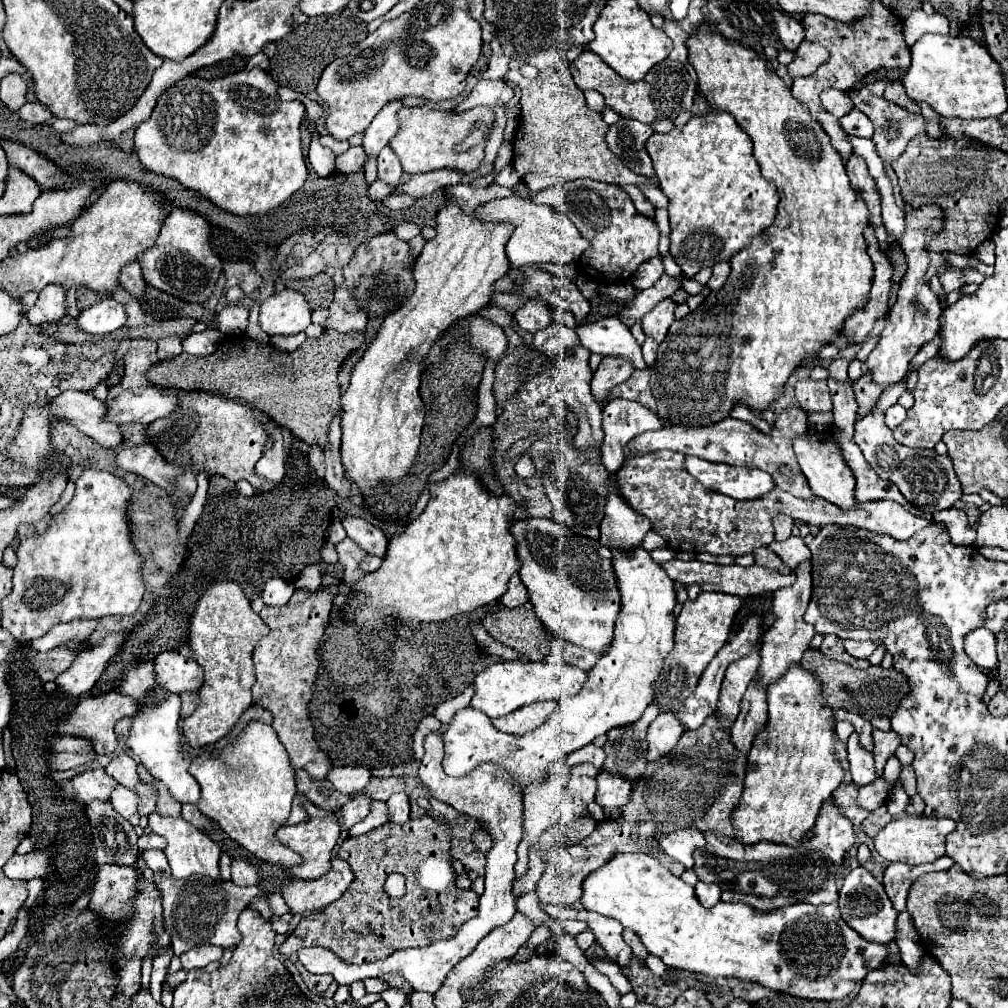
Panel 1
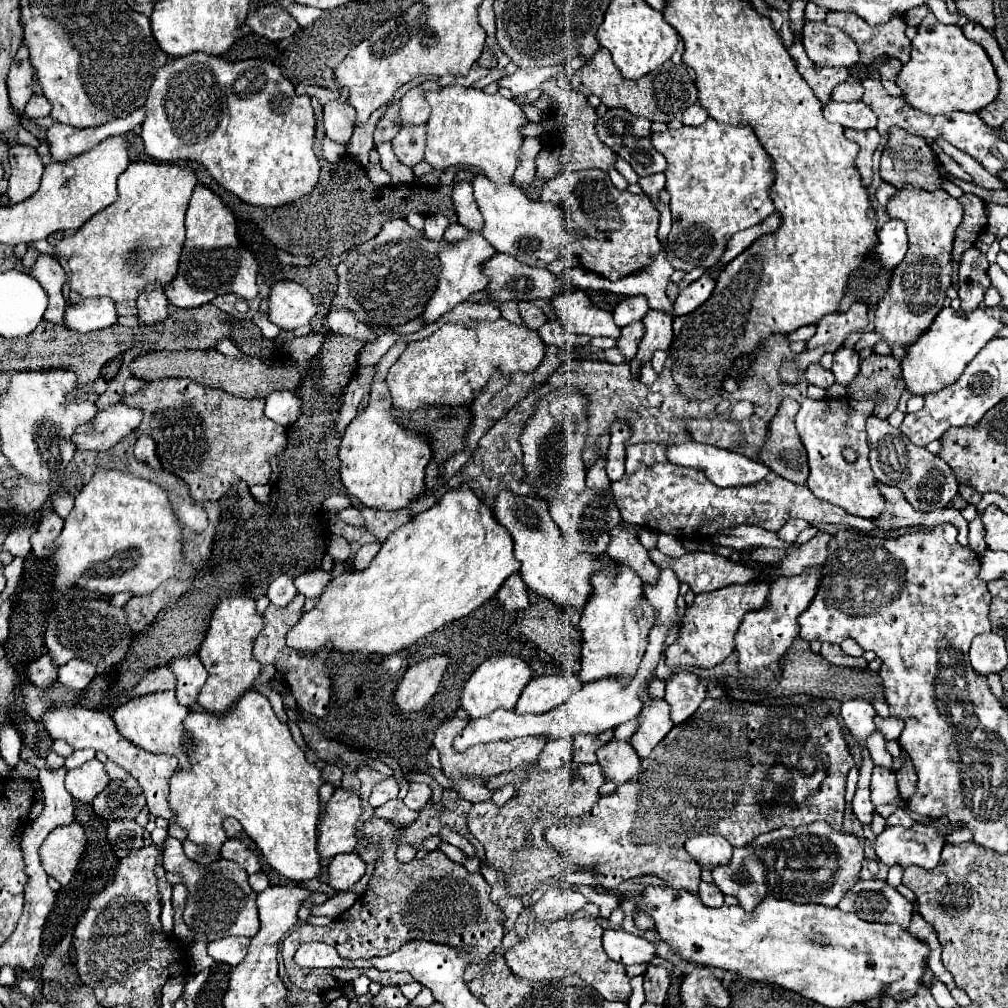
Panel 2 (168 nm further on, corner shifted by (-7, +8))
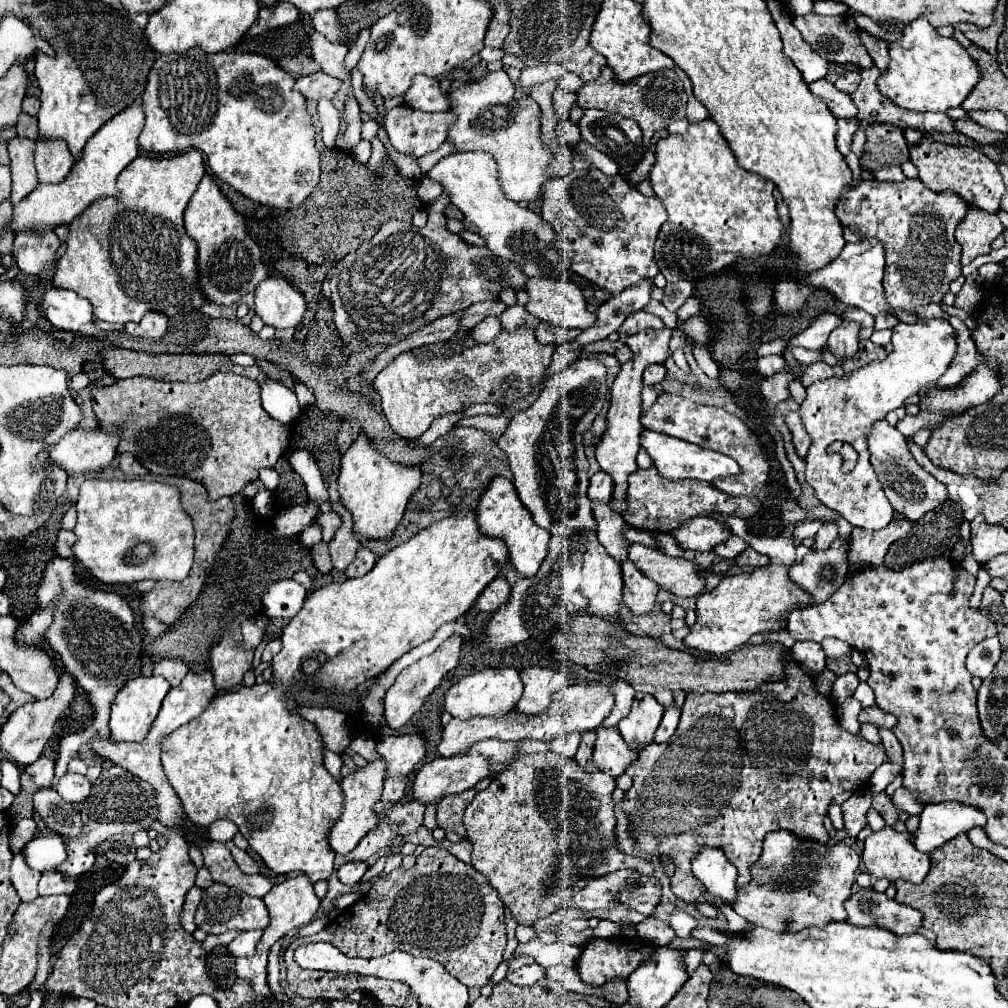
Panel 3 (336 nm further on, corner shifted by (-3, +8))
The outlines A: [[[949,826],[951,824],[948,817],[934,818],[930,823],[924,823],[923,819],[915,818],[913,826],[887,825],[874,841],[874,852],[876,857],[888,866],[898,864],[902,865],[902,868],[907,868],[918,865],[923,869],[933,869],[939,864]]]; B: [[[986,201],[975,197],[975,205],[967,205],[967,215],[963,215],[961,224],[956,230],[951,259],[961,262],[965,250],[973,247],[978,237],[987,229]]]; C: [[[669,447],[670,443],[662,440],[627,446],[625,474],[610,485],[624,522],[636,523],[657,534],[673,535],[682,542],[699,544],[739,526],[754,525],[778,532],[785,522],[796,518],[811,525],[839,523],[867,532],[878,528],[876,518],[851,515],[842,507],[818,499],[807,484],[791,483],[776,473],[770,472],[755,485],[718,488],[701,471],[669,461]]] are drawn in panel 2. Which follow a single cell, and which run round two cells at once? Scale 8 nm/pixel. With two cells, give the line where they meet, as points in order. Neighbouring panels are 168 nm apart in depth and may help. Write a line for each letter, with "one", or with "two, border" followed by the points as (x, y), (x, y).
A: one
B: one
C: one

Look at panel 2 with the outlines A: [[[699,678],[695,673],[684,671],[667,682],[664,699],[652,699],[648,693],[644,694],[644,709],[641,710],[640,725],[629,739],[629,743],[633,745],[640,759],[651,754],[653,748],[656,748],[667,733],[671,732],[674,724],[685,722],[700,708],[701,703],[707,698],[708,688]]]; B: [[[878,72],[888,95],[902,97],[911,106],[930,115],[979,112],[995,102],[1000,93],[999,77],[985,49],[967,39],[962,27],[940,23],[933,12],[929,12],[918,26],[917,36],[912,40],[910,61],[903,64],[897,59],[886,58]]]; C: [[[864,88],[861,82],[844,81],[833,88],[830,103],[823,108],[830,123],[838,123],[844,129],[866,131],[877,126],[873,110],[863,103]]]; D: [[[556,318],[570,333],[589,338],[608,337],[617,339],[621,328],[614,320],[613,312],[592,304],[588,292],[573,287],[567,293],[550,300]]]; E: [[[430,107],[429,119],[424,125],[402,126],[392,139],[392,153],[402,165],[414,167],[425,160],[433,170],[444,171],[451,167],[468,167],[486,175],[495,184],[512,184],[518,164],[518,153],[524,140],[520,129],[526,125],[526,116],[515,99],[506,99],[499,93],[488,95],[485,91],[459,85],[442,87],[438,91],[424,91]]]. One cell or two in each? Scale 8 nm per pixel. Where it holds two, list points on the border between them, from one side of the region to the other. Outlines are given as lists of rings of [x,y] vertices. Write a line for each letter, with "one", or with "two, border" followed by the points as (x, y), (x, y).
A: two, border (664, 698), (670, 707), (670, 716), (673, 724)
B: two, border (904, 64), (900, 68), (895, 80), (901, 89), (902, 96)
C: two, border (831, 100), (847, 101), (862, 100)
D: one
E: two, border (426, 124), (424, 132), (424, 159)

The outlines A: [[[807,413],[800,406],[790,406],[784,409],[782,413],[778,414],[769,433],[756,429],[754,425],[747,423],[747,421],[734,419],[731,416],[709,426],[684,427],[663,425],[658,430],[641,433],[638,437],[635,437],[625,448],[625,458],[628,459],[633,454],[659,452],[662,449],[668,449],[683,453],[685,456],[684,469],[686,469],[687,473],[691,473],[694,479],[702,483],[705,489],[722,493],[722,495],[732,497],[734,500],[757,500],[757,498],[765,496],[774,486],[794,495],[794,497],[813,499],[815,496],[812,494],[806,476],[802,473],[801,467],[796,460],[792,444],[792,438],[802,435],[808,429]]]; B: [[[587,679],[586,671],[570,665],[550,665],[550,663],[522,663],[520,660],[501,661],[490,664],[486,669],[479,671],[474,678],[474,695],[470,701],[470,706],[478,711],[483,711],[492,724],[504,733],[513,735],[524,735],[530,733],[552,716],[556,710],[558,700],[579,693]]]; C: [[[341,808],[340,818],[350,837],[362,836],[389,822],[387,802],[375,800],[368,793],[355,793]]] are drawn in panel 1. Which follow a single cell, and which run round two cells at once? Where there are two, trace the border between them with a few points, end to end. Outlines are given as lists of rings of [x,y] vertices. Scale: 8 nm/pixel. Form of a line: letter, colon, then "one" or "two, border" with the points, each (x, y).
A: two, border (685, 456), (687, 454), (694, 454), (714, 462), (760, 468), (769, 474), (775, 485)
B: two, border (556, 702), (553, 699), (548, 699), (523, 704), (514, 711), (491, 719)
C: two, border (374, 799), (366, 816), (348, 830)

